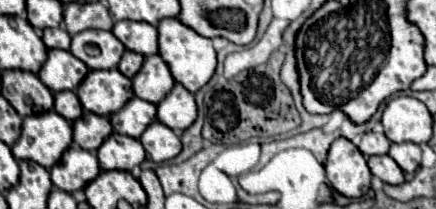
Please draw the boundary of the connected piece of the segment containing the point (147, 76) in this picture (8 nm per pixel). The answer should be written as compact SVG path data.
M146 56L142 70L132 80L132 90L138 98L158 104L174 86L174 78L170 74L168 64L162 56Z

